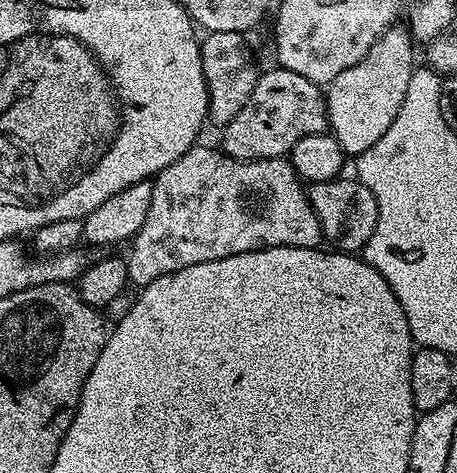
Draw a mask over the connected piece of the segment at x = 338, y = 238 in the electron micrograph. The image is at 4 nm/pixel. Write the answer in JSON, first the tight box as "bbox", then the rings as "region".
{"bbox":[308,175,379,254],"region":[[[342,175],[334,181],[315,181],[308,186],[309,202],[321,224],[321,236],[330,241],[334,250],[360,254],[364,250],[367,239],[375,231],[375,223],[379,223],[379,203],[377,196],[353,175]]]}

